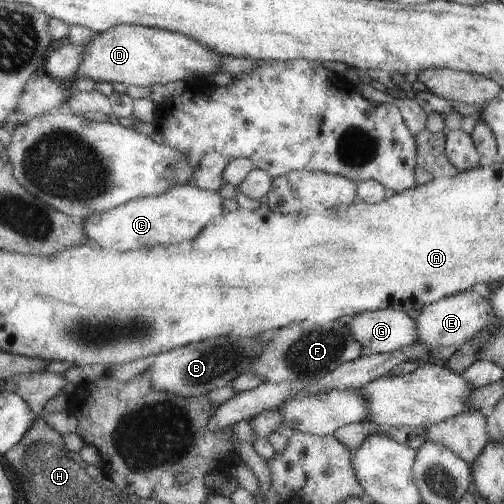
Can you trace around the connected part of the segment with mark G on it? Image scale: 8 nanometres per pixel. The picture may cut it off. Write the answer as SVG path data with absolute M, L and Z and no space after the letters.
M394 308L358 314L350 322L350 330L364 352L394 352L419 342L417 321Z

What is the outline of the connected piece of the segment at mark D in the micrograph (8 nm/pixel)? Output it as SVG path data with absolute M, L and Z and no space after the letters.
M118 25L94 34L88 41L86 54L75 76L88 78L95 83L125 84L130 90L158 83L185 81L190 76L196 76L199 82L209 82L211 75L218 73L220 60L222 56L216 50L178 32L138 25Z

